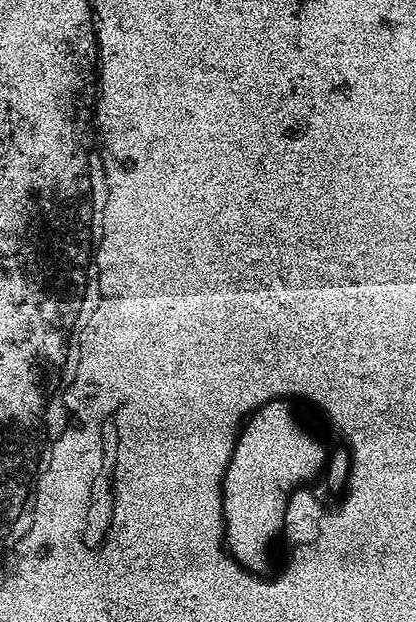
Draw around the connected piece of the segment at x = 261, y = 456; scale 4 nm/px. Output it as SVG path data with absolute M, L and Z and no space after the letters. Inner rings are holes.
M274 394L272 398L263 398L263 402L251 406L251 410L239 418L231 443L231 454L227 454L227 471L223 477L223 531L219 534L219 550L223 550L223 558L227 558L235 570L243 570L247 578L255 578L255 582L281 584L287 570L291 570L291 562L295 562L302 550L316 546L321 541L323 526L327 526L343 506L347 506L347 498L351 498L351 478L355 478L355 446L351 446L347 430L331 418L327 406L319 406L319 402L315 402L315 398L307 398L307 394Z

